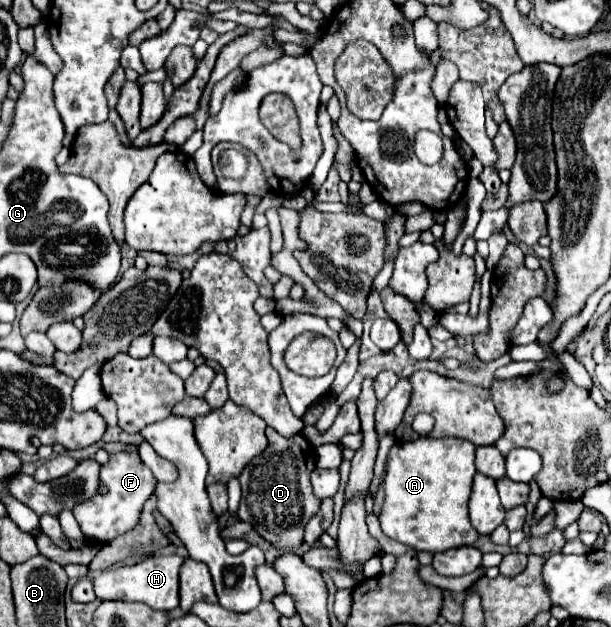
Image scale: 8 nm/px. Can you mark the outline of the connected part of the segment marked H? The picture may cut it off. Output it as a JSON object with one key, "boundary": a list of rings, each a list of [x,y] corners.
{"boundary":[[[148,556],[134,566],[106,570],[94,578],[94,592],[100,600],[144,602],[154,610],[174,610],[178,606],[178,570],[184,564],[182,556]]]}

